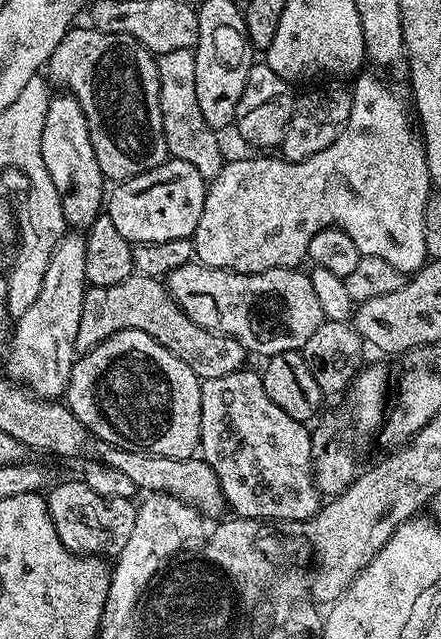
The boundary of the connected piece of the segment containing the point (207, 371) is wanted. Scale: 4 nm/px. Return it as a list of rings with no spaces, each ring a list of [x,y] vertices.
[[[135,273],[129,275],[124,281],[120,281],[120,285],[90,287],[87,290],[84,297],[84,309],[80,313],[80,327],[76,329],[74,350],[78,353],[91,351],[97,343],[104,342],[108,337],[112,337],[124,329],[140,329],[144,333],[148,333],[148,337],[152,337],[160,345],[164,345],[164,349],[168,349],[168,353],[180,357],[180,361],[184,361],[184,365],[188,365],[188,369],[192,369],[192,373],[196,373],[201,380],[212,377],[228,377],[228,373],[243,370],[245,363],[242,362],[248,359],[248,352],[240,345],[240,341],[227,335],[218,335],[215,331],[209,331],[196,325],[196,321],[189,319],[184,313],[184,309],[180,309],[180,305],[176,305],[165,282],[147,275]]]

